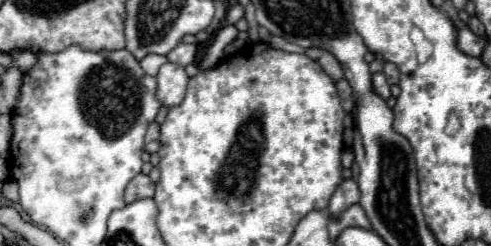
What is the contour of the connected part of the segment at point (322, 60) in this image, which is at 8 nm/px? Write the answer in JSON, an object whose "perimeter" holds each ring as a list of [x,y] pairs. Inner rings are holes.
{"perimeter":[[[308,48],[308,50],[306,50],[306,56],[314,58],[314,60],[324,68],[324,72],[326,72],[328,76],[332,76],[334,82],[338,82],[338,80],[344,76],[340,62],[338,62],[328,50],[322,50],[322,48]]]}

